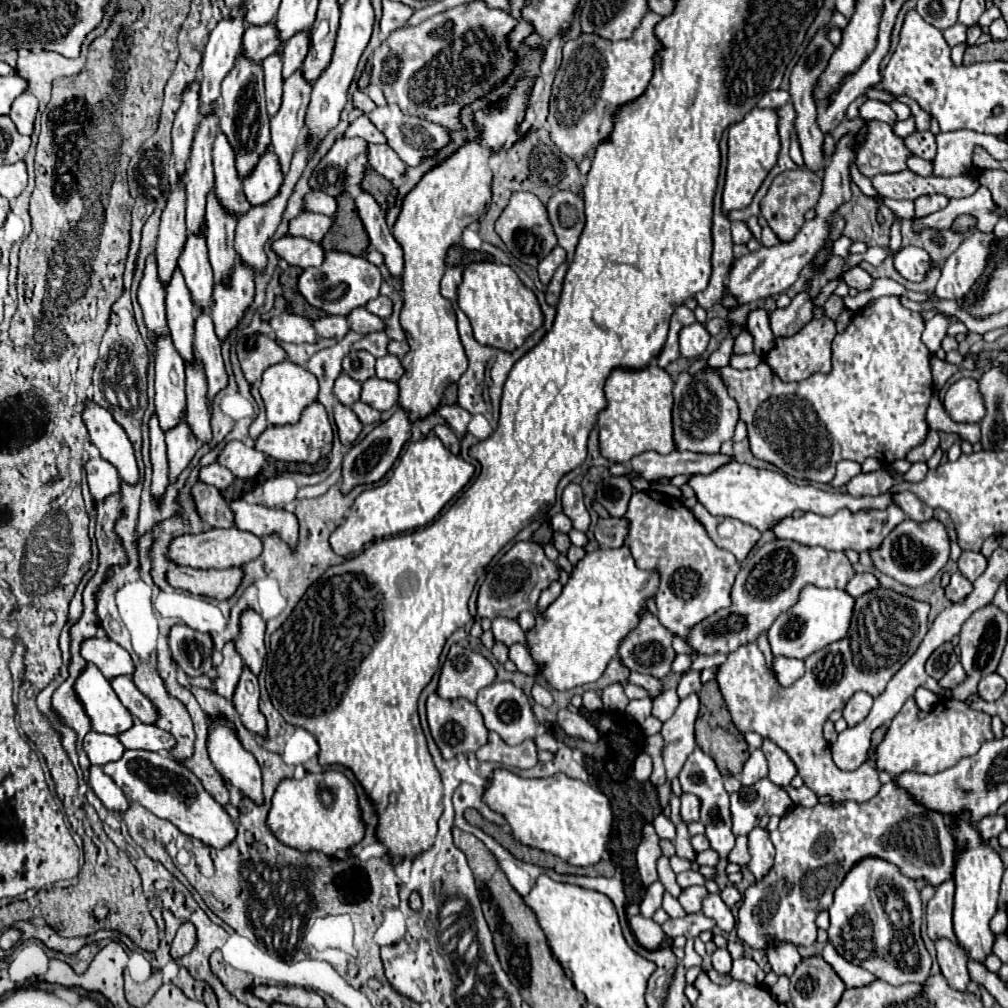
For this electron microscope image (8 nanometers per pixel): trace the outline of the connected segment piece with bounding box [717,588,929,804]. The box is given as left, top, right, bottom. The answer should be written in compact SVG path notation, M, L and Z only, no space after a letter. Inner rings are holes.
M879 588L877 592L867 592L855 600L851 636L807 656L805 676L787 688L779 686L770 675L757 644L743 644L727 654L727 662L721 664L717 672L719 688L733 724L739 732L753 731L787 752L799 768L805 786L817 796L829 796L835 802L869 802L881 790L878 770L867 762L852 772L839 770L831 760L829 744L823 738L823 724L829 714L843 708L855 692L863 690L875 698L885 690L893 674L905 664L905 660L909 660L909 656L913 656L917 644L921 644L927 632L927 614L929 604L901 596L893 590ZM853 652L857 654L857 666ZM781 722L797 734L781 734Z

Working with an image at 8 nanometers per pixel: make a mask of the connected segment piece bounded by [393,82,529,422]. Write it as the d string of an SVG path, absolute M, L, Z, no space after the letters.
M519 82L517 90L493 110L477 112L475 120L483 128L481 142L471 142L459 148L447 162L427 172L421 182L405 196L401 214L393 226L393 236L405 252L403 270L403 310L401 326L407 334L409 352L401 358L405 374L399 384L399 406L407 412L409 420L421 420L433 414L447 386L461 378L467 368L467 356L457 332L457 318L451 302L441 294L439 282L445 272L445 256L449 246L461 242L463 230L479 220L491 200L491 170L489 158L503 148L507 138L517 134L517 116L525 110L525 94L529 84Z

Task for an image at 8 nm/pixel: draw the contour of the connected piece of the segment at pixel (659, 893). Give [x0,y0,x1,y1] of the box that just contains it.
[641,880,665,918]

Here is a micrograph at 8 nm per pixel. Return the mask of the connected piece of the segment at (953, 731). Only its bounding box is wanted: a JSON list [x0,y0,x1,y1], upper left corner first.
[877,700,993,776]

